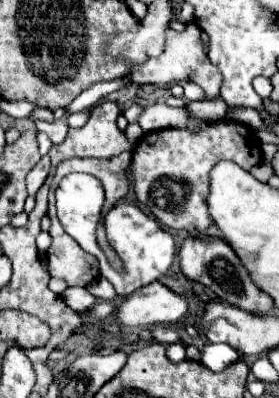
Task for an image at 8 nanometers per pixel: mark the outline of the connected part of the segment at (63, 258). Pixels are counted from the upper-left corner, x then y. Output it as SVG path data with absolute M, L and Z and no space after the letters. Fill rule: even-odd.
M57 185L50 186L48 195L48 217L50 217L52 245L48 249L48 271L52 277L64 279L66 285L86 287L90 281L100 277L98 261L86 253L60 225L57 218L55 190Z

